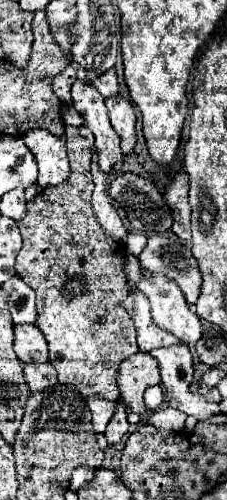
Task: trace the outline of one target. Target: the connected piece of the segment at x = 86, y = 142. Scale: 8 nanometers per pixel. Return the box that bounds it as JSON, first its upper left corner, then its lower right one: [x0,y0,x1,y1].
[16,126,138,400]

